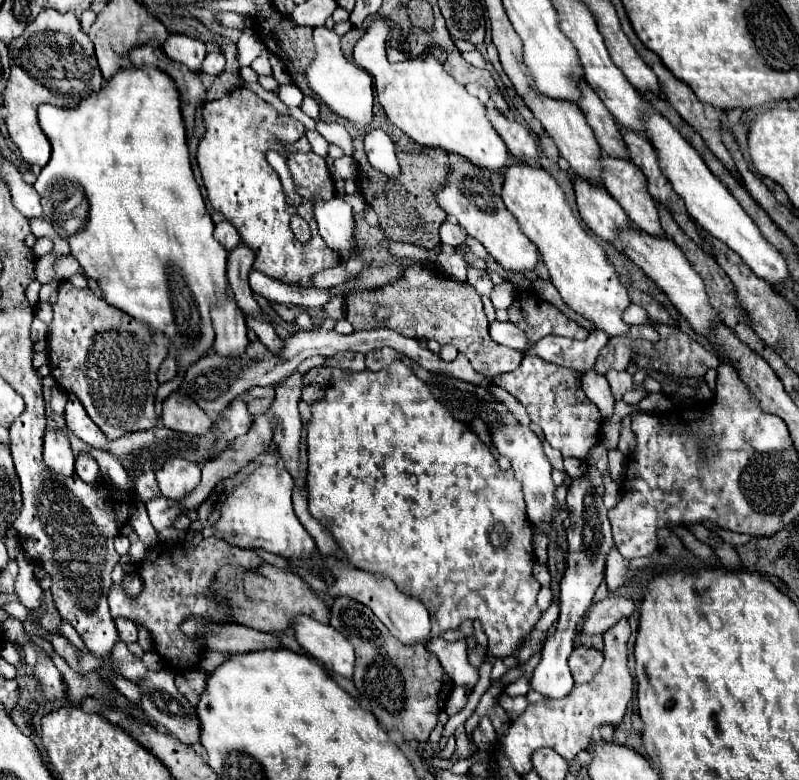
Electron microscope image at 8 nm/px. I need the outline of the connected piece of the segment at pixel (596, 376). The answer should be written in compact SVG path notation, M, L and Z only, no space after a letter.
M589 369L583 373L583 379L581 379L581 387L585 391L585 395L599 407L601 415L605 419L609 419L613 415L613 405L615 405L615 399L611 395L611 389L609 389L609 383L605 379L605 375L597 373L595 369Z

